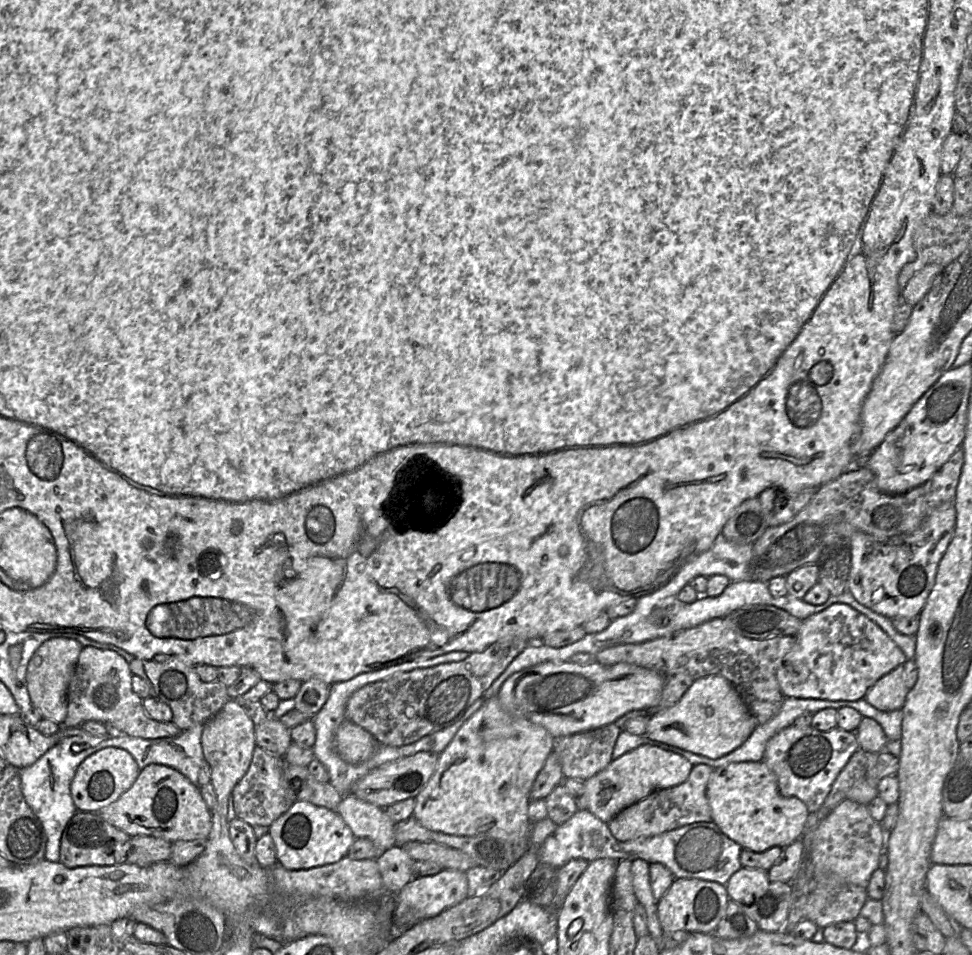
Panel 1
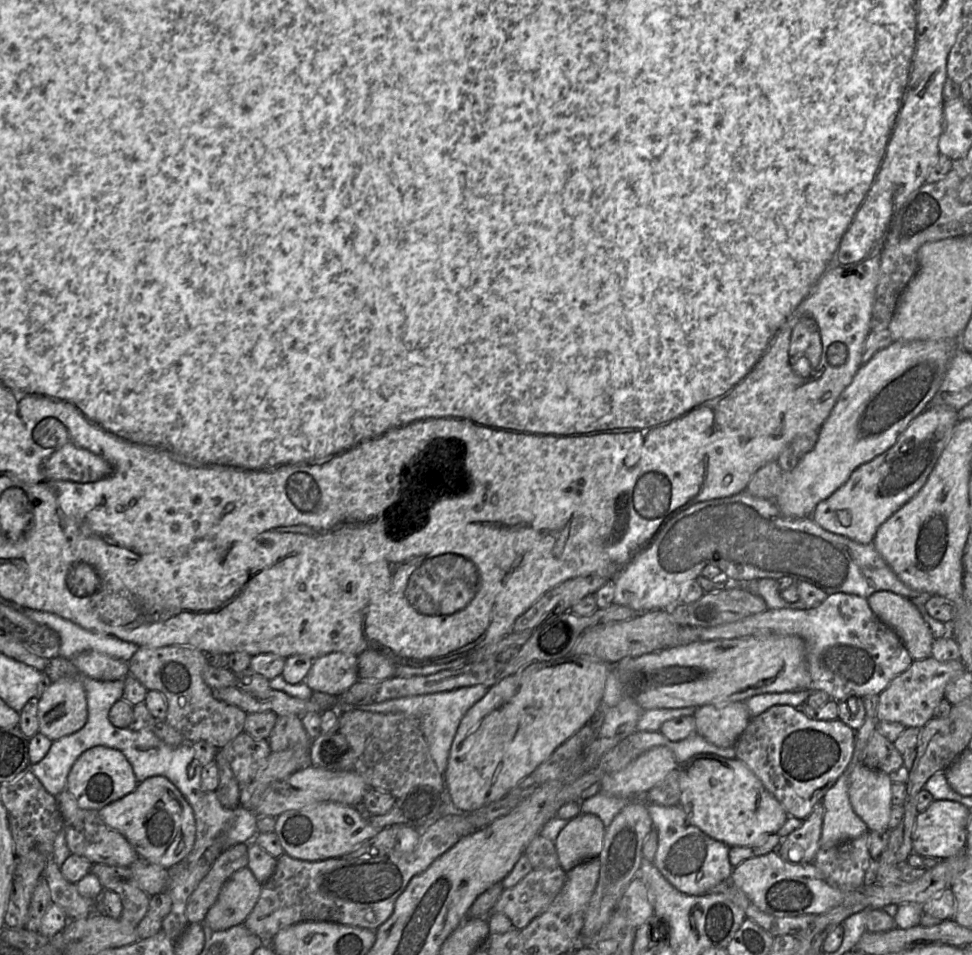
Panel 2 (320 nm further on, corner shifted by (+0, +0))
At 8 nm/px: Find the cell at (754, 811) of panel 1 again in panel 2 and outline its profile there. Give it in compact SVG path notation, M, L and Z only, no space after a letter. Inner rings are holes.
M697 754L679 767L679 806L687 814L689 823L729 848L758 844L765 837L777 834L789 818L778 800L738 759Z

